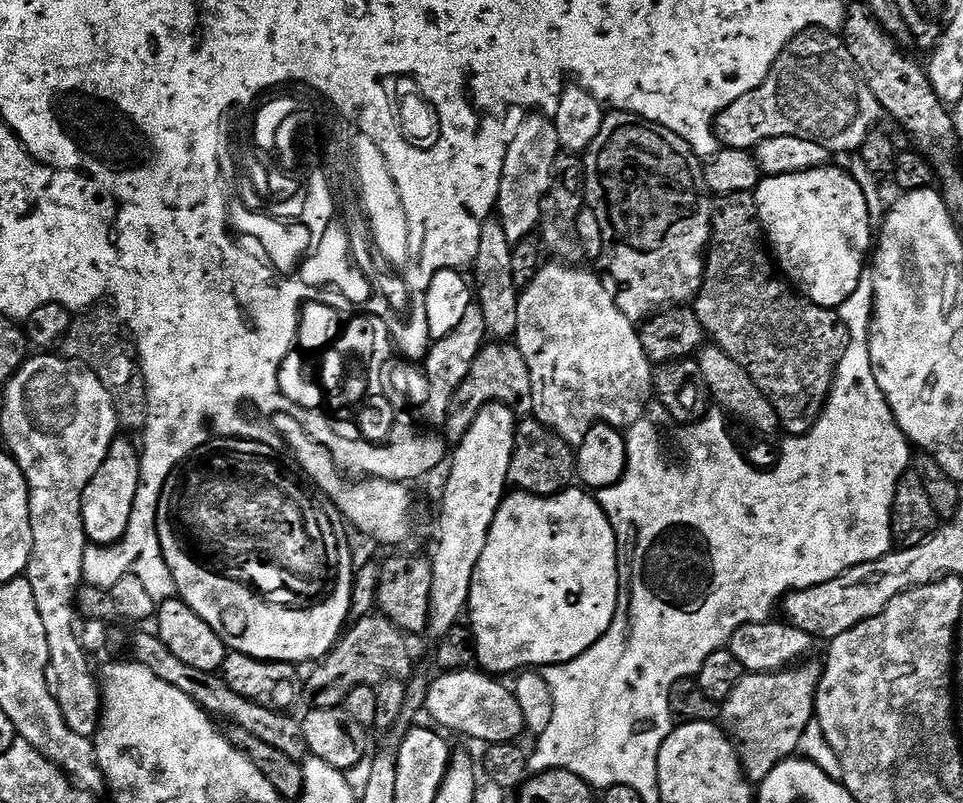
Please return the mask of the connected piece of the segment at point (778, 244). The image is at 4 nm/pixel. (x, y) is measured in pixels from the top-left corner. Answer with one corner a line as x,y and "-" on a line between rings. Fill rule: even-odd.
825,166
815,168
814,170
806,170
805,172
782,174
781,176
764,176
754,191
754,199
756,202
756,217
760,220
763,235
770,245
771,255
774,257
779,271
783,273
803,295
807,296
809,300
812,300
818,306
840,310
843,309
844,303
846,303
854,293
861,291
862,285
860,285
860,279
864,276
864,259
866,259
867,256
869,259
870,253
874,248
874,224
872,228
872,216
868,213
869,193
864,192
862,186
858,186
858,182
855,178
843,167
832,167
833,166

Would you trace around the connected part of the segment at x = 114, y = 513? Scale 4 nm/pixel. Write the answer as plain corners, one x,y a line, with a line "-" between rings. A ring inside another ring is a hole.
117,438
112,443
106,462
98,470
98,474
90,482
84,492
82,502
82,518
84,532
89,541
96,546
116,546
129,535
135,510
135,496
138,494
141,471
141,453
130,441

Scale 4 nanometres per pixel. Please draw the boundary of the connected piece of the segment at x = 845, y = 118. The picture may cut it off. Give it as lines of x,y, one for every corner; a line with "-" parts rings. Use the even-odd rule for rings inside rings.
809,30
792,41
778,54
766,79
750,94
742,94
738,102
730,102
726,110
716,117
716,136
724,148
755,150
766,138
801,136
828,147
829,153
852,152
860,150
867,136
874,132
876,123
882,117
878,98
868,89
856,61
848,53
848,45
839,35
827,30

